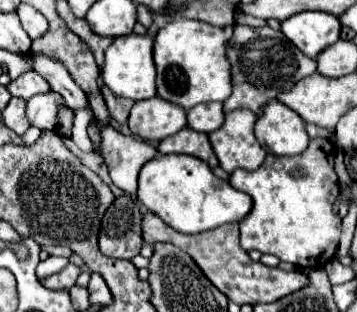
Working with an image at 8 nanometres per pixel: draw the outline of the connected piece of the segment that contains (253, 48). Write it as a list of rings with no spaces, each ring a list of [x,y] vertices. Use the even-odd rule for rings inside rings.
[[[234,25],[234,35],[226,43],[226,55],[230,61],[232,71],[232,95],[222,103],[224,113],[234,111],[238,107],[246,107],[254,111],[258,117],[262,115],[262,107],[276,99],[276,95],[284,87],[292,87],[296,81],[300,81],[306,75],[312,75],[316,71],[316,61],[306,57],[296,45],[282,35],[282,31],[274,31],[270,27],[244,27]]]

